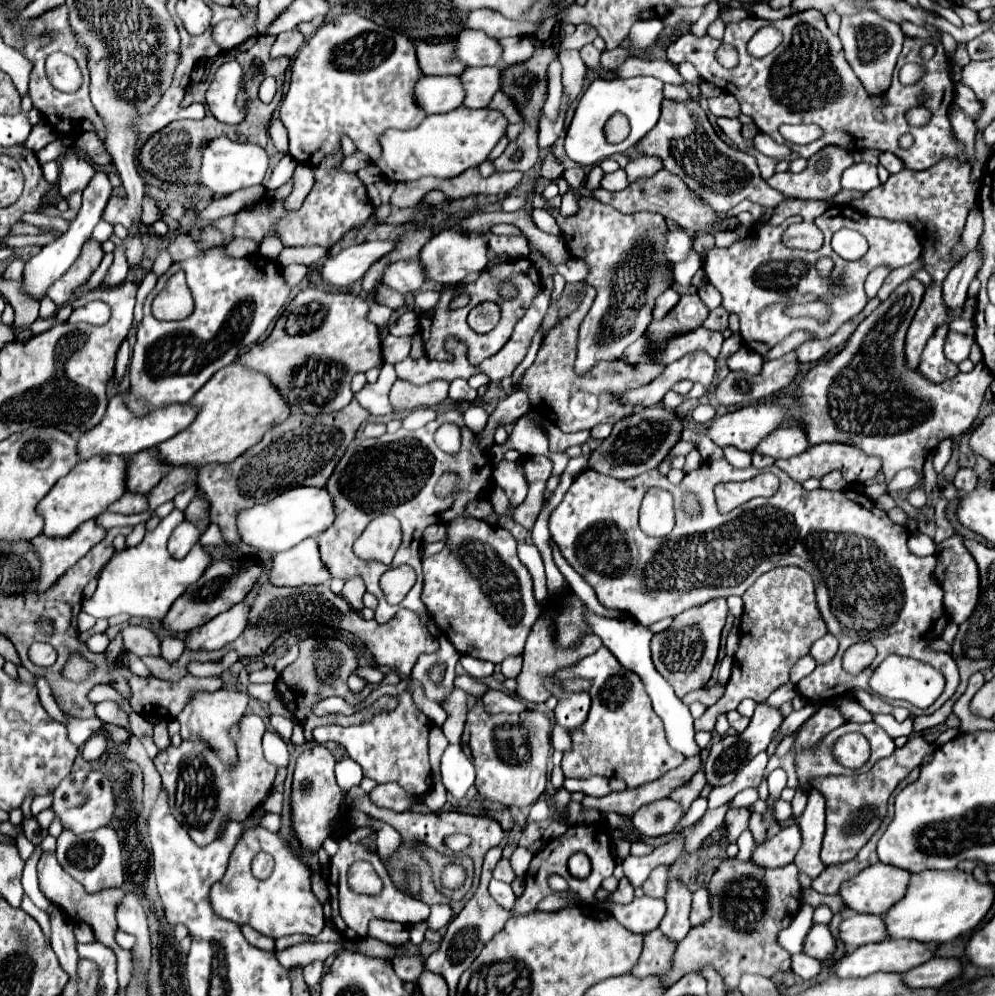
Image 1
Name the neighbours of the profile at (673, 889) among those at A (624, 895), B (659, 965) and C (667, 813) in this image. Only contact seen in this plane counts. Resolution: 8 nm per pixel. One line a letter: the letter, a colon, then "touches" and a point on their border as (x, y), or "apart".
A: apart
B: touches (666, 935)
C: apart

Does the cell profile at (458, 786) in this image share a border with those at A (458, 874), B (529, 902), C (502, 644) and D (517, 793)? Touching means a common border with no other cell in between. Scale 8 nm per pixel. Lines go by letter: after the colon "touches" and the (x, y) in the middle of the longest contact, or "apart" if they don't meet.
A: apart
B: apart
C: apart
D: touches (470, 762)

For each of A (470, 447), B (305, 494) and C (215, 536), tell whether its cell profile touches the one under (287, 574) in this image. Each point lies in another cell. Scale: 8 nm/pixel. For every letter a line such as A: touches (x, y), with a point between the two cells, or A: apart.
A: touches (322, 559)
B: touches (296, 544)
C: apart

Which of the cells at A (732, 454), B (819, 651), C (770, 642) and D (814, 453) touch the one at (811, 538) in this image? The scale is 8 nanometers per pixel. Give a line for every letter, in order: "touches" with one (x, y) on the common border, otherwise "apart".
A: touches (734, 465)
B: touches (836, 651)
C: touches (813, 587)
D: touches (786, 473)

